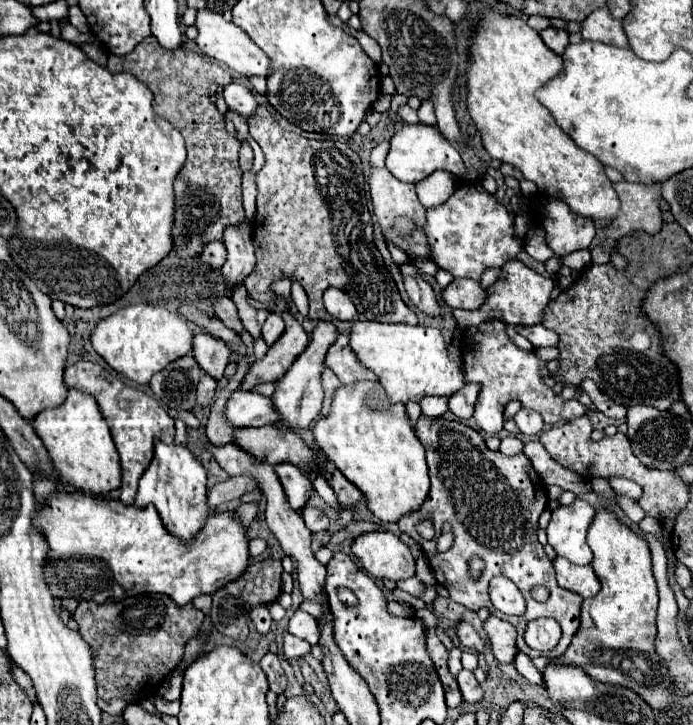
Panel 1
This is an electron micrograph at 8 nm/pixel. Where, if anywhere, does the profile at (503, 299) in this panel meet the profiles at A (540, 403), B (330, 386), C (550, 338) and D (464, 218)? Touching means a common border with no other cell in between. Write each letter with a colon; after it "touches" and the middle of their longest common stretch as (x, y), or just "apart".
A: touches (484, 321)
B: apart
C: touches (527, 325)
D: touches (507, 262)

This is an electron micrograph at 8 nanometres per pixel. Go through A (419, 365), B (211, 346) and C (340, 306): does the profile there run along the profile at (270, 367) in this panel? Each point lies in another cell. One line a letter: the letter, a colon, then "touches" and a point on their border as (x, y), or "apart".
A: apart
B: apart
C: apart

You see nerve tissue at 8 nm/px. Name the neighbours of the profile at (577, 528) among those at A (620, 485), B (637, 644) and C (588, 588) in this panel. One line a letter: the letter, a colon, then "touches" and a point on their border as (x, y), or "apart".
A: apart
B: touches (586, 535)
C: touches (572, 561)

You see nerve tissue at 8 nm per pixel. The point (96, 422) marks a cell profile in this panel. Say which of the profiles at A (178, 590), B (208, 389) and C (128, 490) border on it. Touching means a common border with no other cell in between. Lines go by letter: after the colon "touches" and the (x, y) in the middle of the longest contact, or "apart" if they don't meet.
A: touches (90, 492)
B: apart
C: touches (108, 430)

